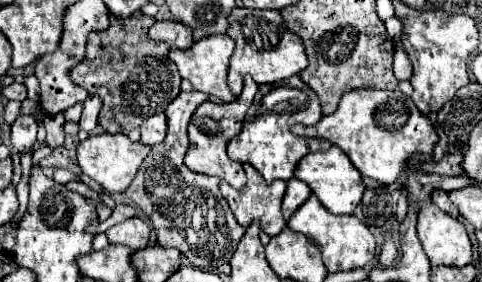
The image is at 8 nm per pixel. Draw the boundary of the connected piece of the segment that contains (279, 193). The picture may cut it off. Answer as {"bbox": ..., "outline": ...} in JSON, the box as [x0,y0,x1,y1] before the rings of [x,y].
{"bbox":[220,162,286,236],"outline":[[[248,162],[244,164],[244,170],[246,170],[246,176],[248,176],[248,182],[246,182],[246,188],[242,190],[234,190],[232,186],[228,186],[224,180],[220,182],[220,192],[222,196],[228,200],[236,220],[242,224],[242,226],[248,226],[250,220],[260,220],[260,228],[270,234],[270,236],[276,236],[280,234],[284,228],[286,228],[286,222],[282,218],[282,210],[280,210],[280,204],[282,204],[282,196],[284,196],[284,190],[286,190],[286,182],[284,180],[274,180],[272,184],[266,184],[264,178],[258,174],[256,168],[252,168]]]}

